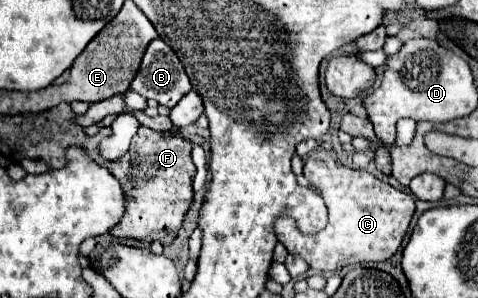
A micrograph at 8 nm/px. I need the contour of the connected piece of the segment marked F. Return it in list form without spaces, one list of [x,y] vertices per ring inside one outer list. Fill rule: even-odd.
[[[141,127],[139,133],[131,141],[131,149],[125,153],[119,161],[103,161],[99,163],[105,167],[123,187],[125,191],[125,213],[121,221],[109,231],[113,237],[131,237],[143,243],[159,241],[163,245],[173,243],[177,237],[177,231],[181,229],[183,217],[191,207],[191,195],[193,195],[193,177],[195,177],[195,165],[191,161],[191,143],[181,137],[163,137],[159,131],[153,131],[149,127]]]

